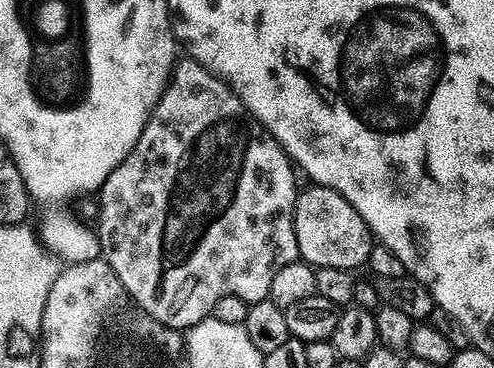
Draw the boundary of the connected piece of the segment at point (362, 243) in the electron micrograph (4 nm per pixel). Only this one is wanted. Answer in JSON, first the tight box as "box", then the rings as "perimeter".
{"box":[293,186,375,272],"perimeter":[[[302,186],[298,190],[293,210],[298,256],[315,269],[326,267],[356,272],[357,267],[364,268],[368,264],[375,240],[363,217],[359,217],[357,210],[335,189],[308,186]]]}

